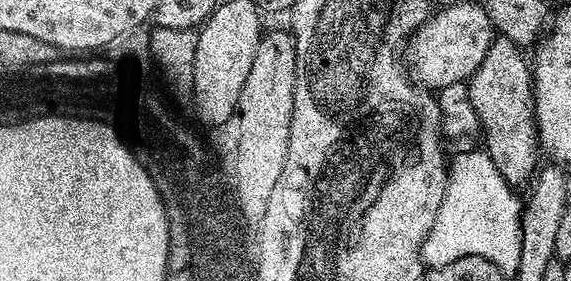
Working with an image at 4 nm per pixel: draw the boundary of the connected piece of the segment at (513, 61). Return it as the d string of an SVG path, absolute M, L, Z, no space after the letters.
M501 37L495 38L480 69L468 80L468 98L484 136L484 150L492 157L496 169L511 185L531 178L539 166L538 124L534 122L534 86L532 67L523 48Z

